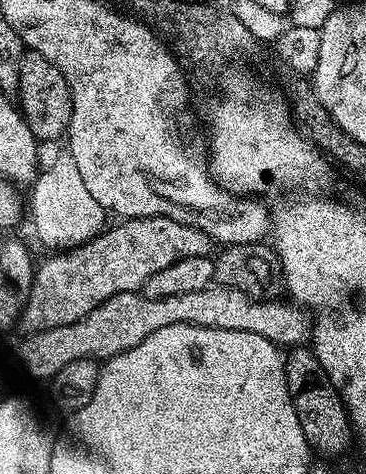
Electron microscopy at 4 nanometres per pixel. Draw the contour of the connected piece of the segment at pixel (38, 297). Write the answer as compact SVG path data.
M146 216L132 220L123 218L118 223L116 228L108 227L86 243L77 244L70 250L56 251L48 260L38 261L35 281L21 317L21 328L24 328L24 333L40 332L53 326L69 326L69 322L77 322L85 318L85 314L101 306L101 302L113 298L113 294L140 291L145 286L145 282L149 282L153 274L165 270L165 266L173 266L173 262L190 256L211 256L213 252L211 250L213 241L210 237L201 230L177 222L173 218L164 216Z

